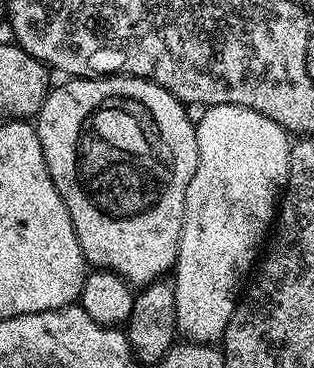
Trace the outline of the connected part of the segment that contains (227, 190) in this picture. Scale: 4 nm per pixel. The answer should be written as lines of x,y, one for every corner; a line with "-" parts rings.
209,106
205,109
202,120
195,123
196,139
198,140
198,168
186,188
186,204
184,205
184,223
182,224
182,236
178,244
178,256
174,267
174,304
176,305
177,331
189,342
206,342
216,344
223,339
226,328
230,324
232,314
236,311
236,304
242,294
242,287
246,279
253,273
258,259
262,254
262,247
269,237
274,226
274,219
278,213
278,203
282,198
282,187
288,180
288,151
290,149
290,135
283,130
274,120
254,112
250,108
241,106

